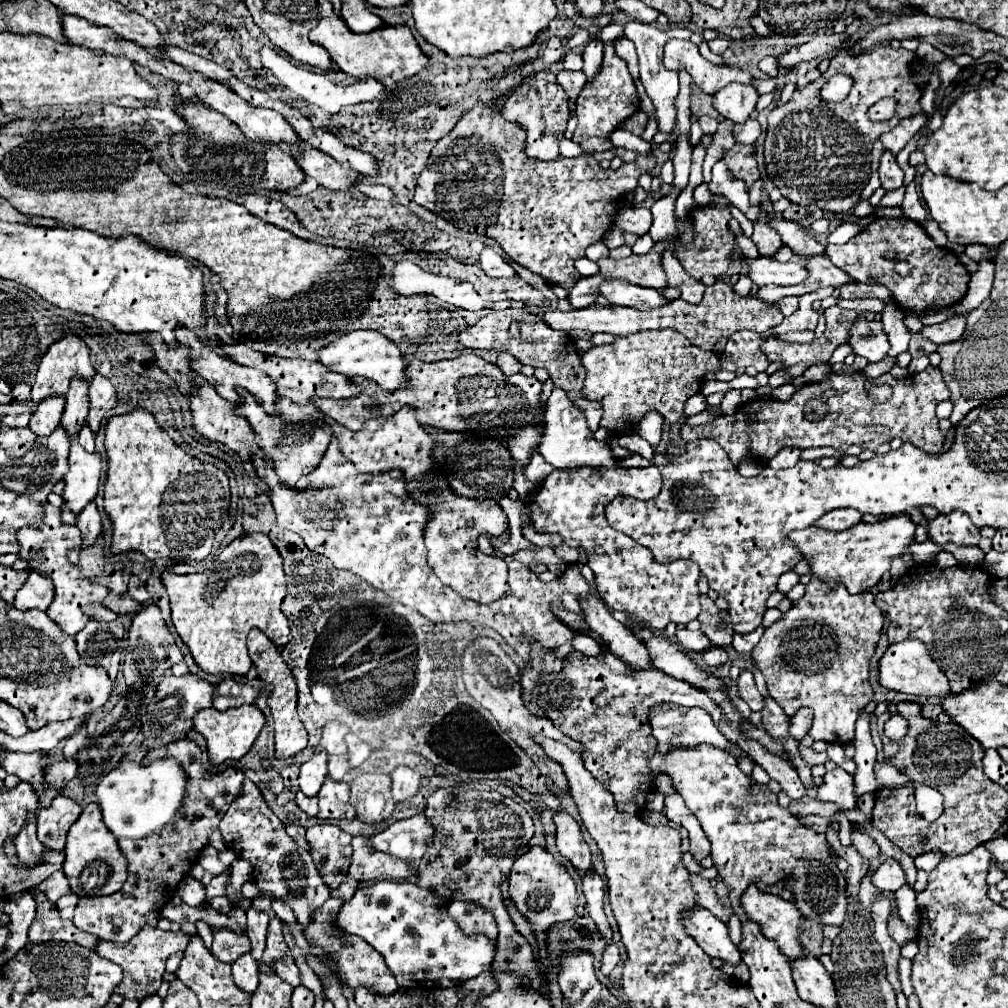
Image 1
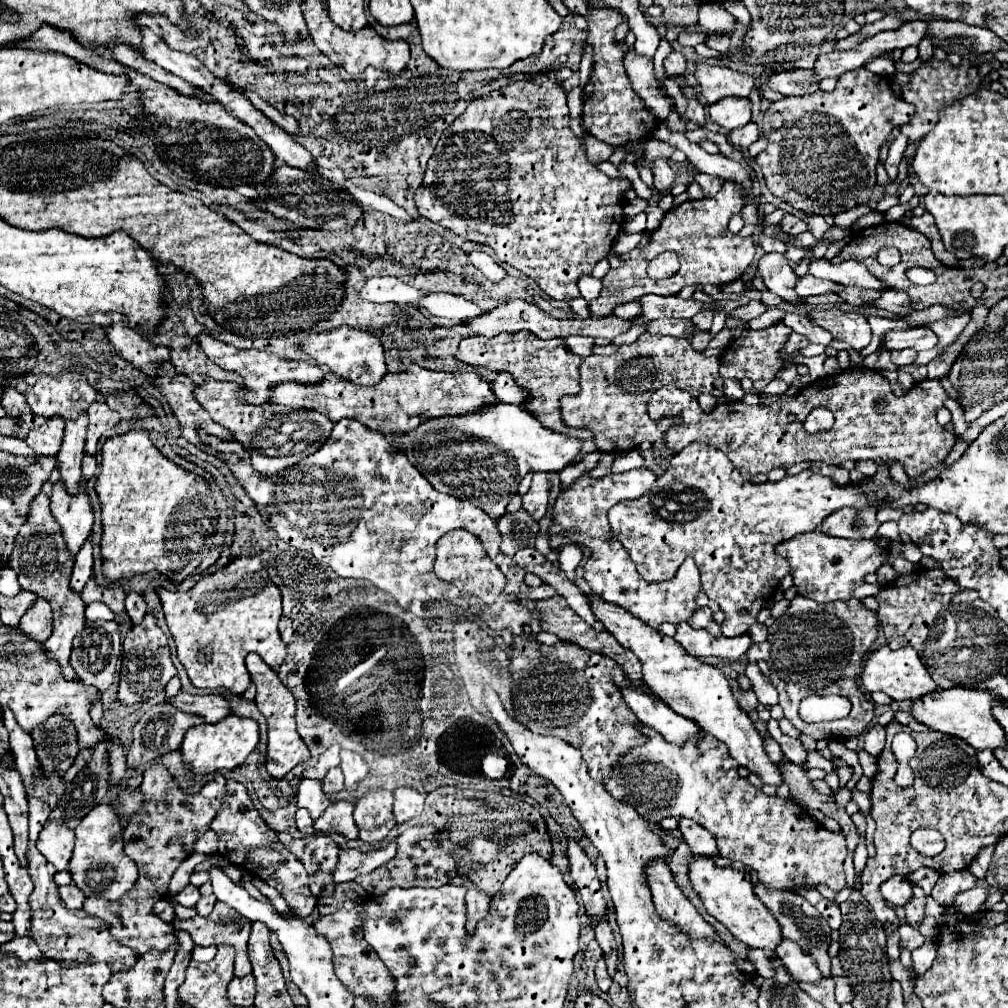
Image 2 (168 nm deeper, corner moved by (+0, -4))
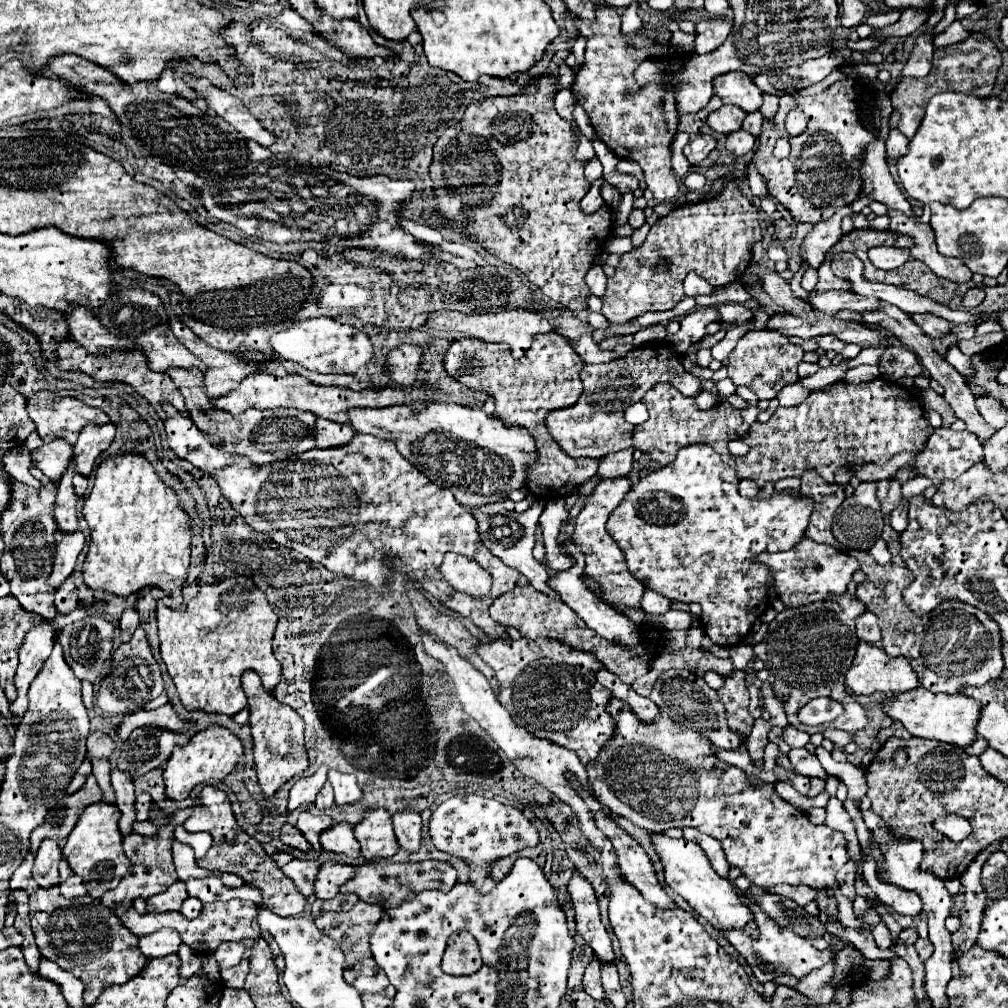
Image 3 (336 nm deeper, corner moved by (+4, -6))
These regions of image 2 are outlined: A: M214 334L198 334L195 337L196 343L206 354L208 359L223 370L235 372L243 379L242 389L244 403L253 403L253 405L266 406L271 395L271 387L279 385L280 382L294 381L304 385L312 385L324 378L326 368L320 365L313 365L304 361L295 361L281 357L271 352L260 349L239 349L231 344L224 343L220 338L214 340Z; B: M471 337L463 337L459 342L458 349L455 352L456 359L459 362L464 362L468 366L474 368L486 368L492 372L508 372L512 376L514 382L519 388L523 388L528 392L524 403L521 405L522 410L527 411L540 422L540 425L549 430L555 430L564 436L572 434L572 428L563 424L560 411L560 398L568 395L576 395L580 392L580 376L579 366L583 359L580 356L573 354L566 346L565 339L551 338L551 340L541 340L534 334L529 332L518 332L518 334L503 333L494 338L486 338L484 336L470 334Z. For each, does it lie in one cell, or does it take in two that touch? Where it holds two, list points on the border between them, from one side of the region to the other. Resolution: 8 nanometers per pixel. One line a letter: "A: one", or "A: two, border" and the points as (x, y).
A: one
B: one

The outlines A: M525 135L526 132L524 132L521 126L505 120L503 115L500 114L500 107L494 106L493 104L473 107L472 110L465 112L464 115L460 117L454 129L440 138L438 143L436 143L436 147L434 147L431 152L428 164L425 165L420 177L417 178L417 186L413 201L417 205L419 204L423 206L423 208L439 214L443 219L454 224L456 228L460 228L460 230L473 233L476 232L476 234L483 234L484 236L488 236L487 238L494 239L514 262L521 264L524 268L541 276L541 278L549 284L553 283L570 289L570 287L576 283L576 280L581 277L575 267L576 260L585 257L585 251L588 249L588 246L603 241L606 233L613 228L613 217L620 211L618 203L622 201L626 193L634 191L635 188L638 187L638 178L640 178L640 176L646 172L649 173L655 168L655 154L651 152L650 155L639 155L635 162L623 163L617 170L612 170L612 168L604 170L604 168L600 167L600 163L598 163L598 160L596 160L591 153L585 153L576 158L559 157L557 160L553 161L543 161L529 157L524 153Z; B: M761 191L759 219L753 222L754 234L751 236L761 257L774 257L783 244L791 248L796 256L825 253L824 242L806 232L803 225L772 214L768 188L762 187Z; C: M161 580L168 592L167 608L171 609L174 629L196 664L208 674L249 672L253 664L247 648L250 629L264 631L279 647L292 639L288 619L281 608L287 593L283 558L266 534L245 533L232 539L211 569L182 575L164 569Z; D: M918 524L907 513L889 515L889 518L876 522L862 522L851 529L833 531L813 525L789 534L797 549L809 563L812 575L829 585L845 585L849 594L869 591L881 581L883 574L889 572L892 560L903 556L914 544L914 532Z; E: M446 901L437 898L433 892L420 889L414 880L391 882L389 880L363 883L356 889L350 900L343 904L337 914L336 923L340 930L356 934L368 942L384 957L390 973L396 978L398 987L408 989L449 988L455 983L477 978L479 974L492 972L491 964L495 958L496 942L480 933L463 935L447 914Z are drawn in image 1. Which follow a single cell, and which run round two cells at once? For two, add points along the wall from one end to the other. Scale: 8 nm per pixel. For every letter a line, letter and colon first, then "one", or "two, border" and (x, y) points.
A: one
B: two, border (772, 214), (767, 219), (768, 223), (779, 234), (780, 240), (783, 243)
C: one
D: one
E: one

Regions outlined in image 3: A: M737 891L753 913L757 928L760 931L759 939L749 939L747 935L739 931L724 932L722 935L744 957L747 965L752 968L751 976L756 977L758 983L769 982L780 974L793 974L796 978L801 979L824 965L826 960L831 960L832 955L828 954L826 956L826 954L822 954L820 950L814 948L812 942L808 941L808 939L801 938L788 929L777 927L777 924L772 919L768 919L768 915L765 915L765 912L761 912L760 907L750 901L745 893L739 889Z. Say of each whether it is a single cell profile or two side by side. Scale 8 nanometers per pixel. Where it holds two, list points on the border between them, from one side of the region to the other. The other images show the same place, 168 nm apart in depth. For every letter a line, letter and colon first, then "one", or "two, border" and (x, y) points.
A: one

